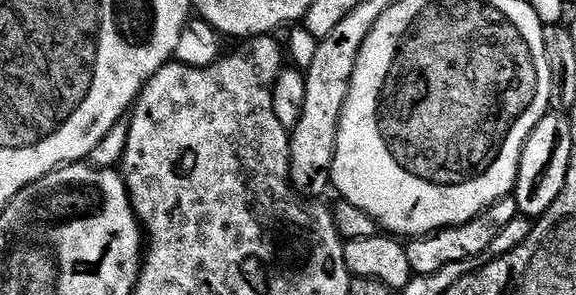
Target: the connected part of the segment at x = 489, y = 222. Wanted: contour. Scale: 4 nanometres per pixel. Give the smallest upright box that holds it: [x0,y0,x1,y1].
[406,197,520,275]

